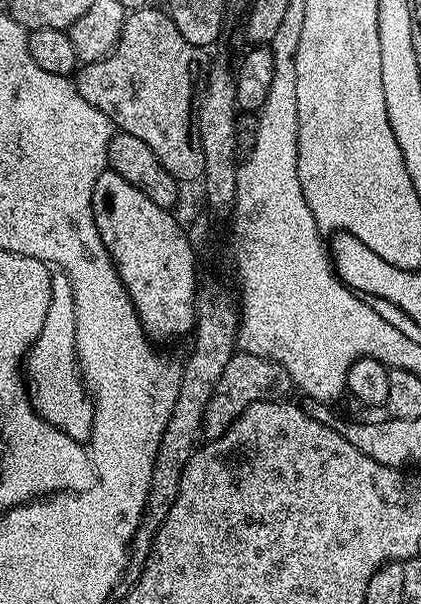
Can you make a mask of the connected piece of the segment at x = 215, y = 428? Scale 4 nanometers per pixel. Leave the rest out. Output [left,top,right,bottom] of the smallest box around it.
[202,351,293,441]

